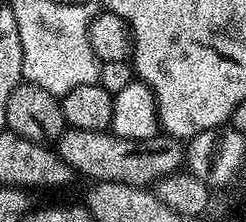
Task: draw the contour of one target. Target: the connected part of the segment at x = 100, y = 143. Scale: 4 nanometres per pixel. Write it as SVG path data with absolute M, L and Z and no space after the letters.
M66 127L65 133L55 141L55 151L71 166L78 177L86 176L89 182L123 182L127 186L136 188L149 188L158 184L163 178L173 175L174 172L182 171L185 163L185 144L175 136L158 134L155 138L146 140L132 140L131 138L119 138L106 130L79 130L78 128Z

